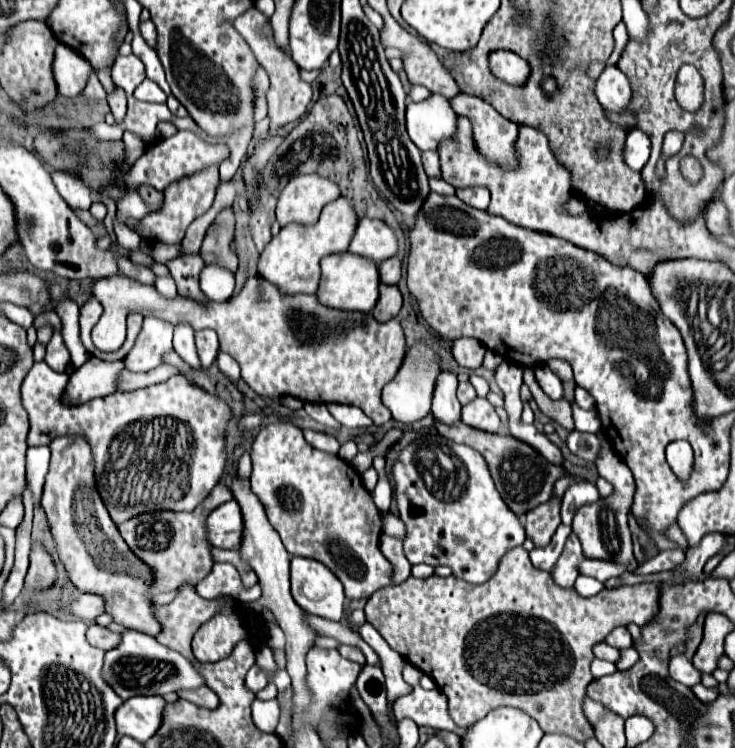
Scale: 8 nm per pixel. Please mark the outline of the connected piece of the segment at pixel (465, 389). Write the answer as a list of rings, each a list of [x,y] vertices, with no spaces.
[[[470,382],[458,384],[458,400],[460,400],[462,406],[468,404],[468,402],[472,402],[474,398],[476,398],[476,390],[470,386]]]

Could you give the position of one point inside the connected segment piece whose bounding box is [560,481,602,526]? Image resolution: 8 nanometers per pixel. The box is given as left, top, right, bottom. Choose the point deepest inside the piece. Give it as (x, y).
(578, 493)

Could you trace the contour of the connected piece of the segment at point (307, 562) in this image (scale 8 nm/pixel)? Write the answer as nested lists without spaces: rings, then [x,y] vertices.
[[[294,556],[290,574],[292,596],[304,612],[334,622],[344,616],[344,588],[322,562]]]

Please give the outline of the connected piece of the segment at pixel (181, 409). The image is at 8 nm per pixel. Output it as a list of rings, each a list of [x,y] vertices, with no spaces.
[[[46,362],[34,364],[24,378],[22,402],[30,416],[28,444],[38,446],[38,442],[52,442],[54,436],[64,434],[78,434],[86,438],[96,460],[98,492],[116,524],[150,510],[194,510],[210,496],[214,486],[220,482],[228,462],[226,426],[232,420],[232,408],[222,398],[206,392],[204,388],[188,382],[182,374],[178,374],[178,378],[170,378],[144,390],[112,394],[70,406],[62,400],[62,392],[66,390],[68,380],[70,376],[50,370]]]

